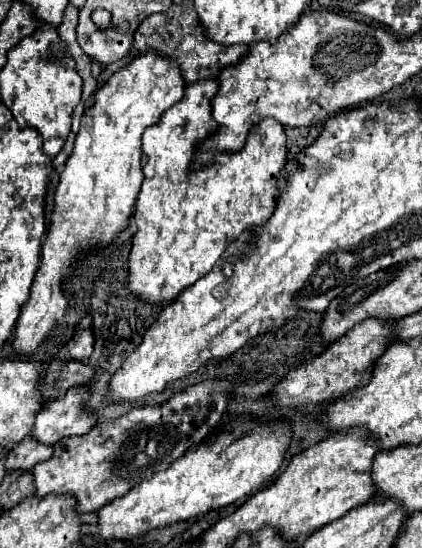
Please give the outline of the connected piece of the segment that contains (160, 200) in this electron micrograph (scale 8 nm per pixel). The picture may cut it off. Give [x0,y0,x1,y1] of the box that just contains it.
[126,79,286,305]

